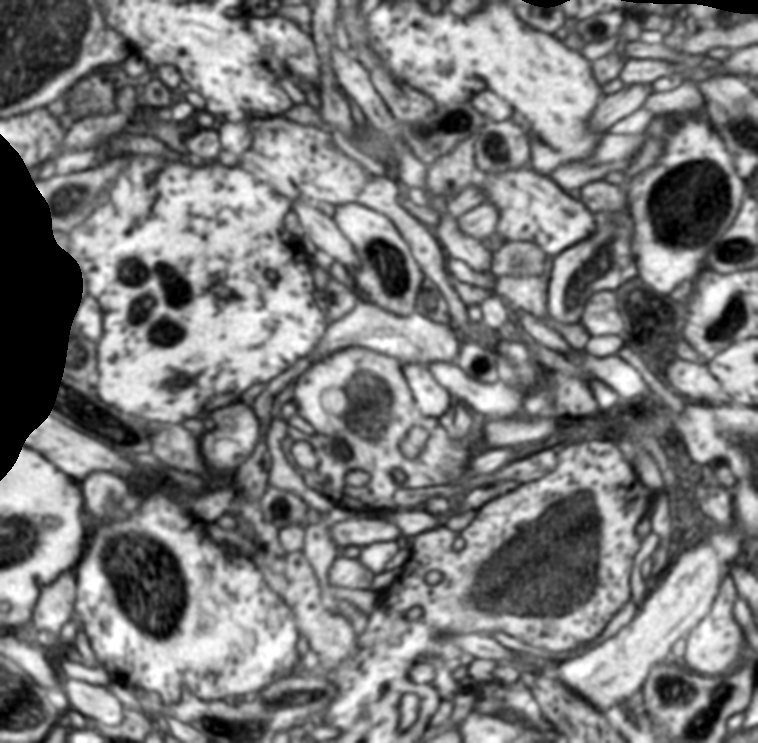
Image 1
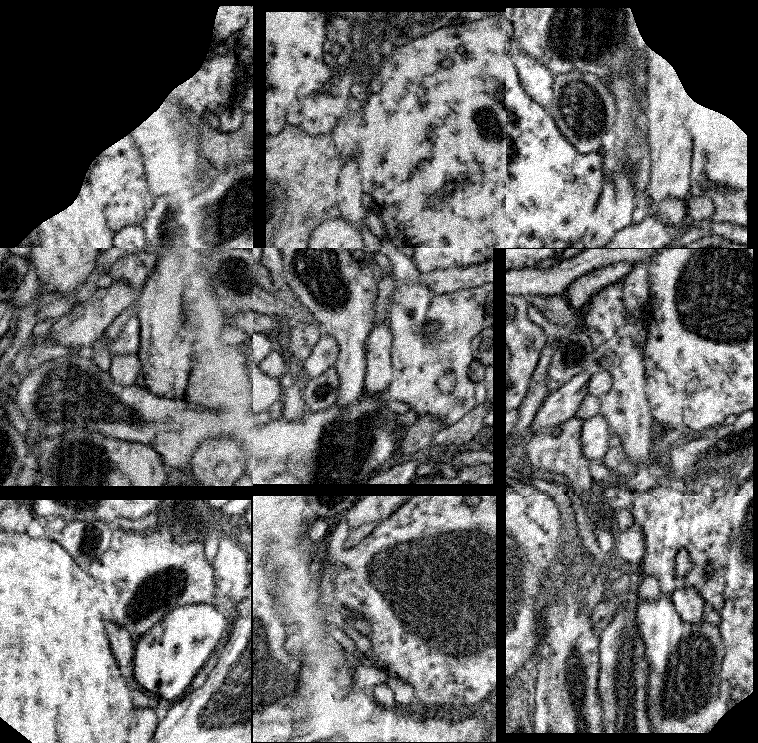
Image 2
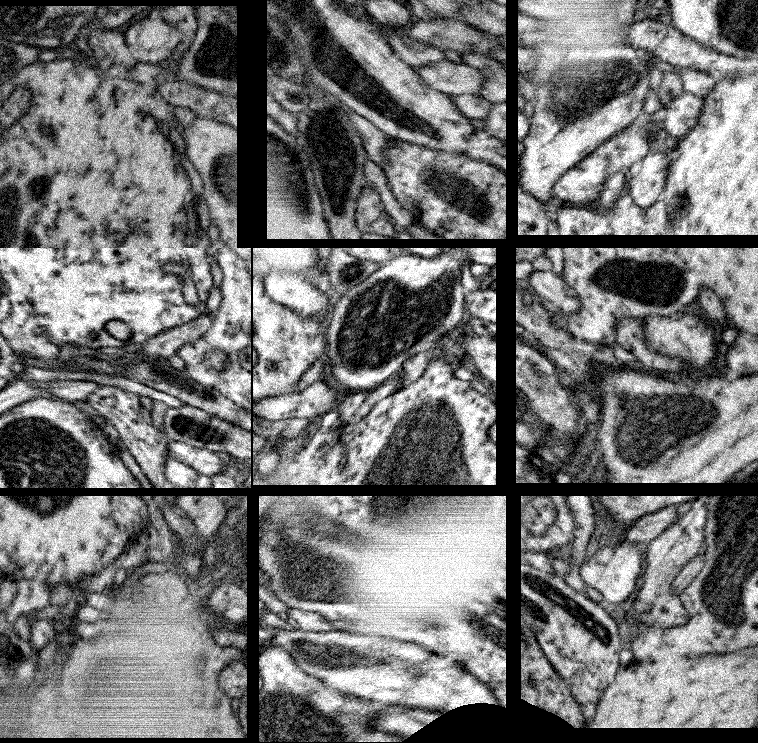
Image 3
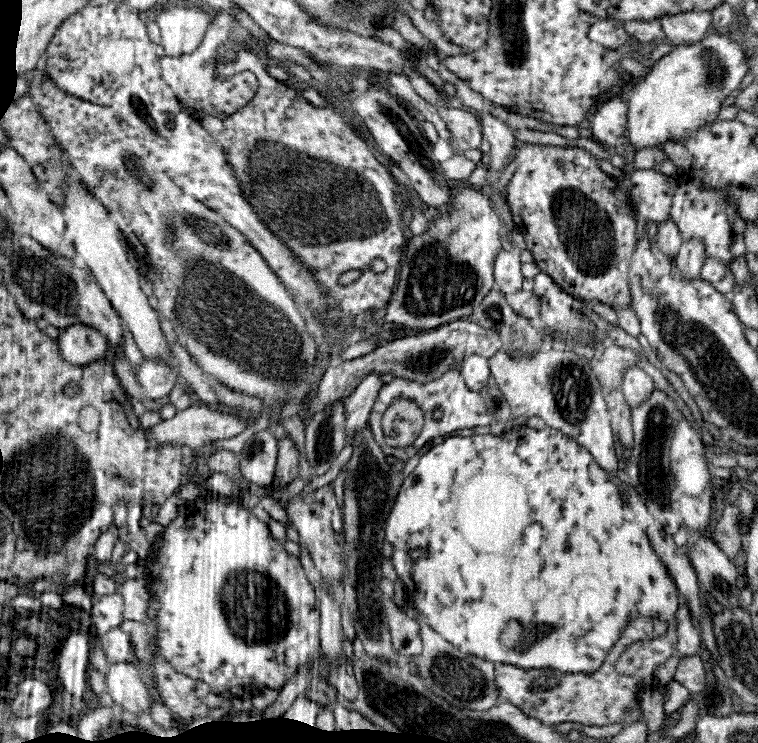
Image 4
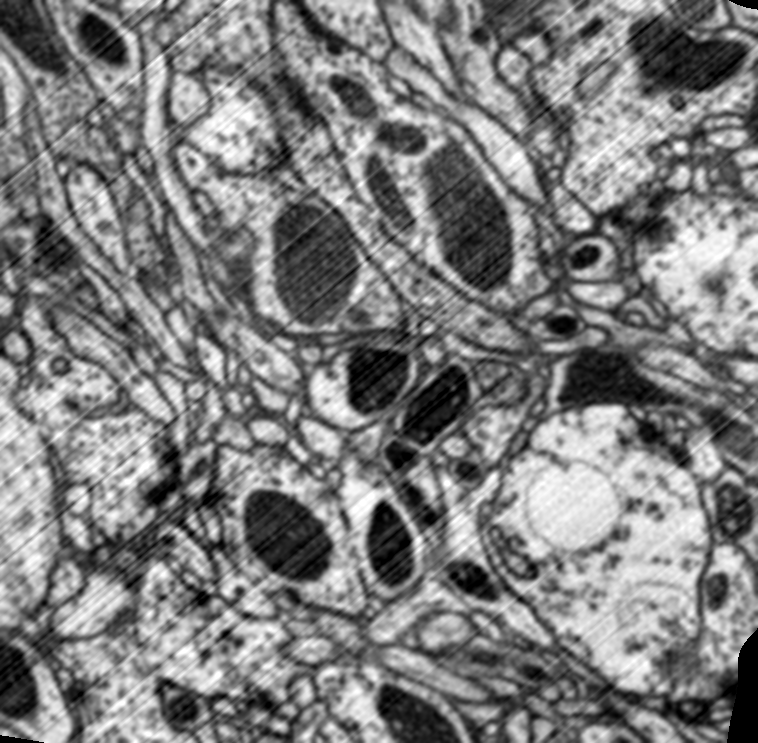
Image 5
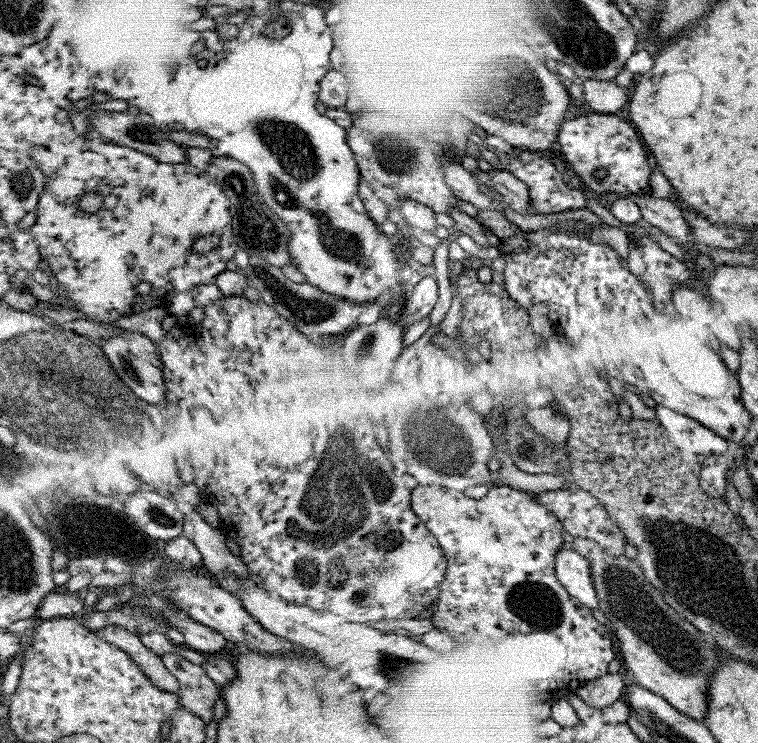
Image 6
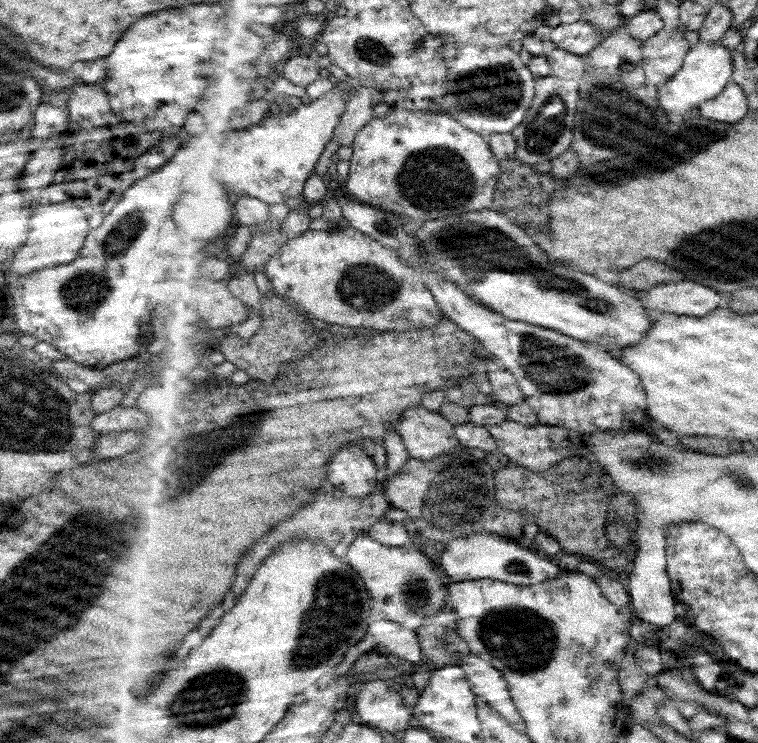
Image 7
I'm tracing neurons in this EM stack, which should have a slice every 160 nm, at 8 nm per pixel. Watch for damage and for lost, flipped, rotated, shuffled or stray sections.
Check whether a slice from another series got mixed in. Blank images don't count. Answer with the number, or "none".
7

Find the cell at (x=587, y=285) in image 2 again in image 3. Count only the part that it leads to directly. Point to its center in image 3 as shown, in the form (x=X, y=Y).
(x=76, y=390)

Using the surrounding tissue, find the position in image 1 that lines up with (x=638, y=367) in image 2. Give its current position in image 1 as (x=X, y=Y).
(x=245, y=564)

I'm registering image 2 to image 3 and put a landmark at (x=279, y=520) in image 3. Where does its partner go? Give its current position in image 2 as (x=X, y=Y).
(x=555, y=473)

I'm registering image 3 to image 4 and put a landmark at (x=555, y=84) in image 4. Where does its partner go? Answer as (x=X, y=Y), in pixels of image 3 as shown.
(x=587, y=222)

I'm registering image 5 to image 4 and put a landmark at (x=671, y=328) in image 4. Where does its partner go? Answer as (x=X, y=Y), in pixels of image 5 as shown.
(x=356, y=646)

